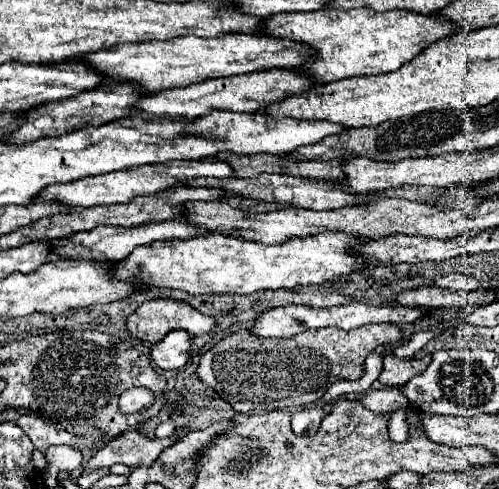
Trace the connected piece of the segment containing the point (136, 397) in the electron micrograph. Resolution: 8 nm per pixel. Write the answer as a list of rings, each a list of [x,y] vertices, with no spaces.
[[[129,388],[119,396],[119,408],[125,414],[139,412],[141,408],[151,406],[151,402],[153,402],[153,394],[149,394],[143,388]]]

